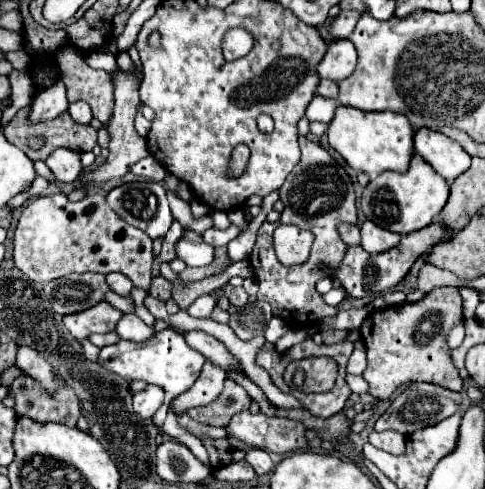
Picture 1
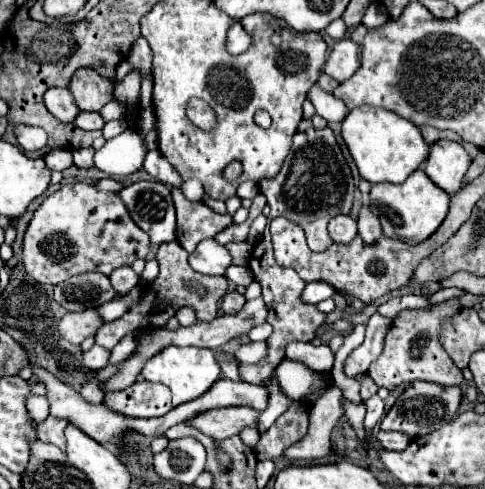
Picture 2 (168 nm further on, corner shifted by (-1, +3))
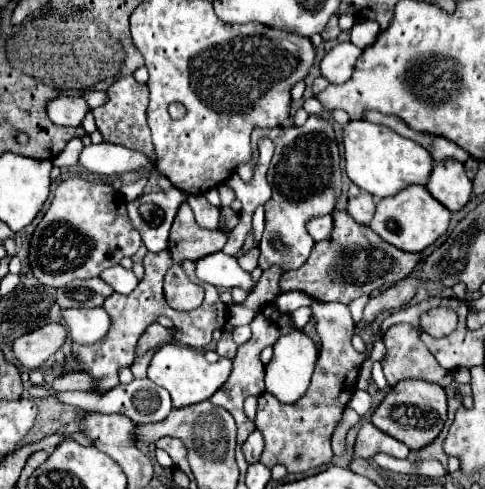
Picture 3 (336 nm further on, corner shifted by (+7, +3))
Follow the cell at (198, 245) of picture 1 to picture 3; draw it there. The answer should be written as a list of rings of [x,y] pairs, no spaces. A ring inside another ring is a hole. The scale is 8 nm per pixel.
[[[224,252],[196,260],[196,276],[216,288],[242,288],[246,292],[254,288],[252,276],[238,266],[234,256],[226,256]]]

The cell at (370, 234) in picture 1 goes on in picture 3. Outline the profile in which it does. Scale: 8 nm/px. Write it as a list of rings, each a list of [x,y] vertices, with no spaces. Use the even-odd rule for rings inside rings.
[[[360,194],[348,200],[348,212],[358,224],[370,224],[374,210],[376,210],[376,202],[374,202],[374,196],[370,194]]]

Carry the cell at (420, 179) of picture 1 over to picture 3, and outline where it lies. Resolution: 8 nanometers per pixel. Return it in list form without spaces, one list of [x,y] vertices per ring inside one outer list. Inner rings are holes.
[[[408,186],[400,194],[392,198],[384,198],[376,204],[376,214],[370,222],[370,228],[384,238],[386,242],[394,244],[396,248],[404,252],[424,252],[428,246],[432,246],[450,224],[450,210],[446,210],[436,198],[426,192],[422,186]]]

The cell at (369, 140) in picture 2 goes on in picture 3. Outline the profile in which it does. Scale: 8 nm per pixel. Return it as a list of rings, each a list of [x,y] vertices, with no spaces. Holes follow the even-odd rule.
[[[352,120],[344,128],[344,158],[346,158],[346,174],[348,178],[360,186],[362,190],[370,192],[376,198],[396,196],[400,190],[420,184],[426,186],[428,176],[434,168],[434,162],[426,148],[420,144],[402,138],[394,130],[370,124],[366,120]]]

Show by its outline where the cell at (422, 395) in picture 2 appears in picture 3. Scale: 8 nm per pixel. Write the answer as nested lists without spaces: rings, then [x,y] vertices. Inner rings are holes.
[[[402,380],[386,394],[372,414],[372,424],[384,434],[404,442],[410,450],[420,450],[432,444],[446,422],[446,392],[442,386],[426,380]]]

